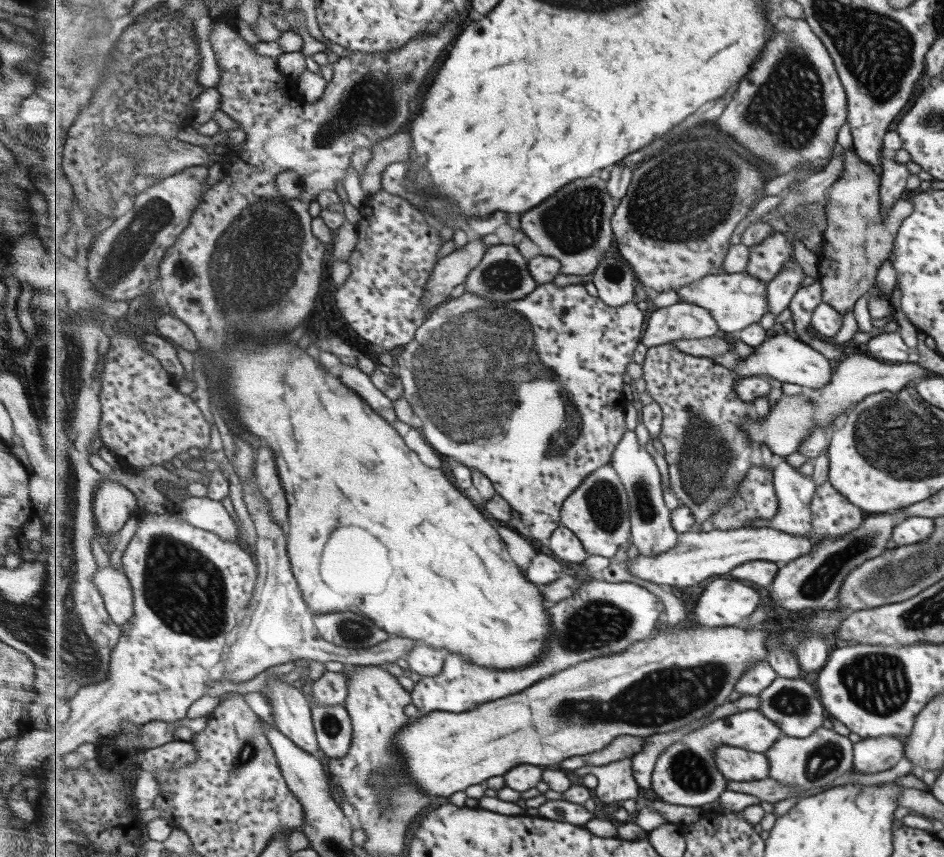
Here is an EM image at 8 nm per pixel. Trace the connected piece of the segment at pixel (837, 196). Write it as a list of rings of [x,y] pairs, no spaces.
[[[853,147],[843,148],[841,157],[844,161],[843,171],[839,179],[827,188],[822,202],[827,209],[827,226],[822,232],[817,254],[817,285],[823,293],[823,303],[843,317],[852,311],[859,297],[872,290],[879,266],[889,258],[897,228],[913,207],[903,197],[894,201],[883,216],[878,190],[880,178],[875,170],[860,160]]]

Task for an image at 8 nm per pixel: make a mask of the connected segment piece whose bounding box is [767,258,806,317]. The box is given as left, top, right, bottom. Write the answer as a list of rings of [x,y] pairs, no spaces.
[[[795,259],[789,260],[785,264],[785,269],[769,283],[769,289],[767,289],[768,312],[777,317],[781,312],[790,309],[791,301],[793,301],[795,293],[799,291],[805,276]]]

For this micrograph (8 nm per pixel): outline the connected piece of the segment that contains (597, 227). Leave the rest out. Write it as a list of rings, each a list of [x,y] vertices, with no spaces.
[[[591,176],[569,184],[551,200],[545,200],[521,216],[522,232],[539,248],[541,254],[561,262],[561,274],[586,276],[594,273],[601,259],[613,248],[613,215],[617,208],[615,198],[609,194],[608,180]]]

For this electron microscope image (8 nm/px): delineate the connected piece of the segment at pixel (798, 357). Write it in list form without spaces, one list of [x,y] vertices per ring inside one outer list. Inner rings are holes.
[[[784,331],[779,334],[771,334],[751,355],[745,358],[740,357],[740,360],[733,367],[733,372],[737,372],[743,379],[751,378],[751,376],[767,376],[767,378],[775,378],[781,383],[789,382],[789,384],[799,384],[803,388],[813,389],[828,386],[829,382],[832,382],[831,367],[833,363],[825,359],[806,342],[786,335]]]

